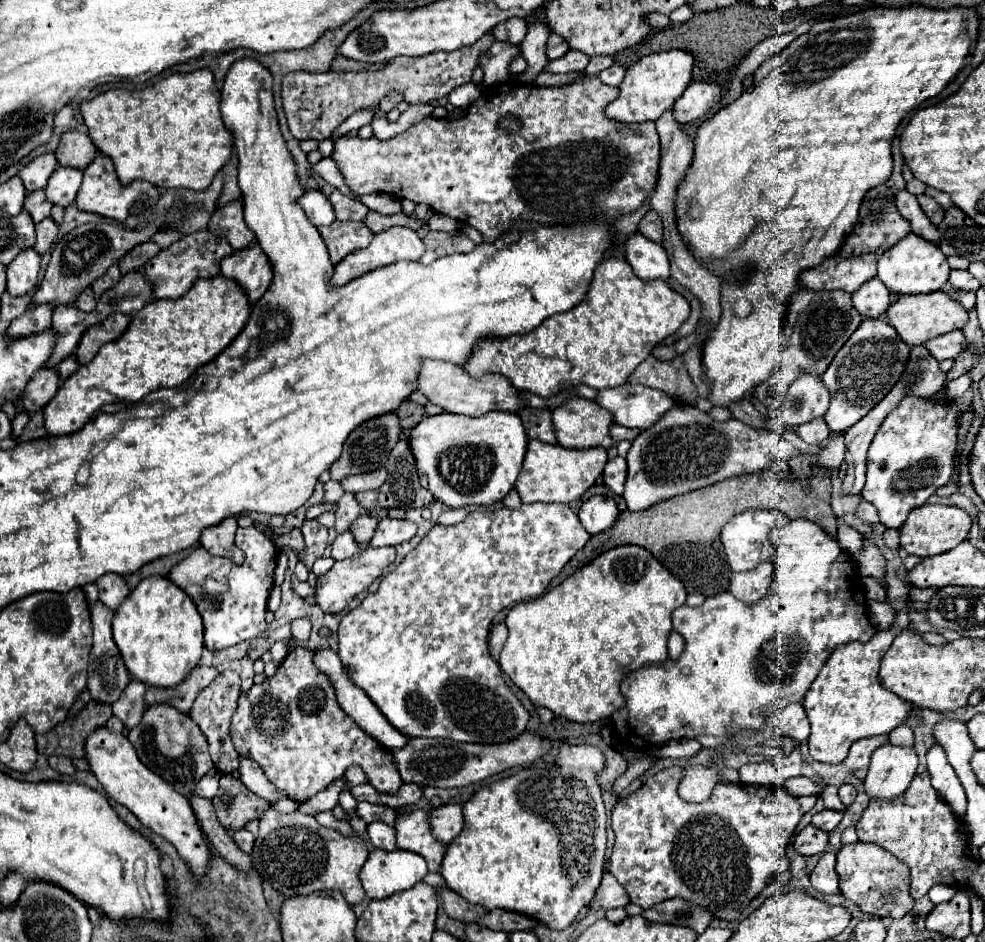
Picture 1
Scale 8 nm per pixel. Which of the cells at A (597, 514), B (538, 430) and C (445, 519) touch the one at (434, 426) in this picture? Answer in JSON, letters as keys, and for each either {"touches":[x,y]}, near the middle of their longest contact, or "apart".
{"A":"apart","B":{"touches":[523,426]},"C":{"touches":[456,508]}}

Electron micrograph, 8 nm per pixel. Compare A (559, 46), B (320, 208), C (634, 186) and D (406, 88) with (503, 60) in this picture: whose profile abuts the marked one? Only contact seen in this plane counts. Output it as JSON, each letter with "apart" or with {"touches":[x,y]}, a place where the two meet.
{"A":"apart","B":"apart","C":{"touches":[499,85]},"D":{"touches":[483,51]}}

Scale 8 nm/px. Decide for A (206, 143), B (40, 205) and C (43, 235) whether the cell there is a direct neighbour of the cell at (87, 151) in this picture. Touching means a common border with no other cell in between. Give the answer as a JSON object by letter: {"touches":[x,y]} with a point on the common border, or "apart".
{"A":{"touches":[91,141]},"B":"apart","C":"apart"}

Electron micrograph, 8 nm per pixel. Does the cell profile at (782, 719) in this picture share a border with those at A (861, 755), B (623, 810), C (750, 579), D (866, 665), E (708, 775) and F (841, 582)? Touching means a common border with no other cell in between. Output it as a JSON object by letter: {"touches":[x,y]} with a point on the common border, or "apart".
{"A":"apart","B":"apart","C":"apart","D":{"touches":[808,720]},"E":"apart","F":{"touches":[784,706]}}

